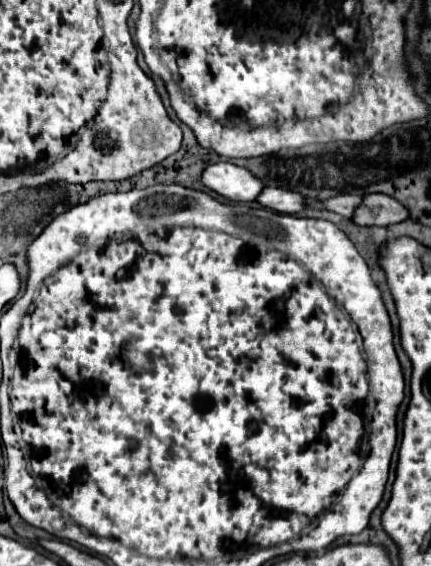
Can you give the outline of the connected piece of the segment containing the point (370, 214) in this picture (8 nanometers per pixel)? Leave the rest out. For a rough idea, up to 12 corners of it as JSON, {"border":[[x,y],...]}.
{"border":[[386,193],[364,197],[352,221],[392,225],[410,211]]}

